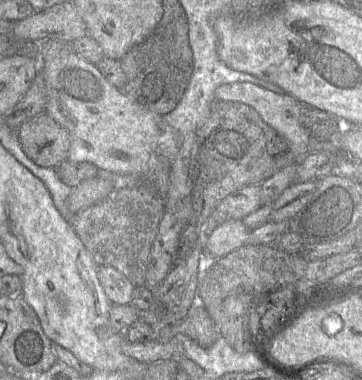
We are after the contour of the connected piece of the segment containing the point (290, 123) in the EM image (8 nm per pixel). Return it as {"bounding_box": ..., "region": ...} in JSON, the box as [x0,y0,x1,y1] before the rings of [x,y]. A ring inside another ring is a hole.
{"bounding_box":[214,82,310,161],"region":[[[235,82],[219,86],[214,96],[218,101],[240,102],[252,107],[265,123],[293,145],[296,161],[300,161],[310,152],[310,135],[301,123],[302,104],[291,95],[279,95],[249,82]]]}

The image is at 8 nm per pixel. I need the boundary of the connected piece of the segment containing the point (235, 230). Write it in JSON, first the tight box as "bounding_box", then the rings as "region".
{"bounding_box":[207,220,250,258],"region":[[[228,220],[217,226],[208,236],[207,254],[221,258],[249,243],[250,231],[242,220]]]}

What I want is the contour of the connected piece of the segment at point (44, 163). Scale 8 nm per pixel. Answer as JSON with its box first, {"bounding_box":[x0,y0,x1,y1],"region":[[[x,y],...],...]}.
{"bounding_box":[16,112,70,168],"region":[[[45,112],[25,121],[16,134],[23,152],[38,166],[56,168],[67,159],[70,136]]]}

